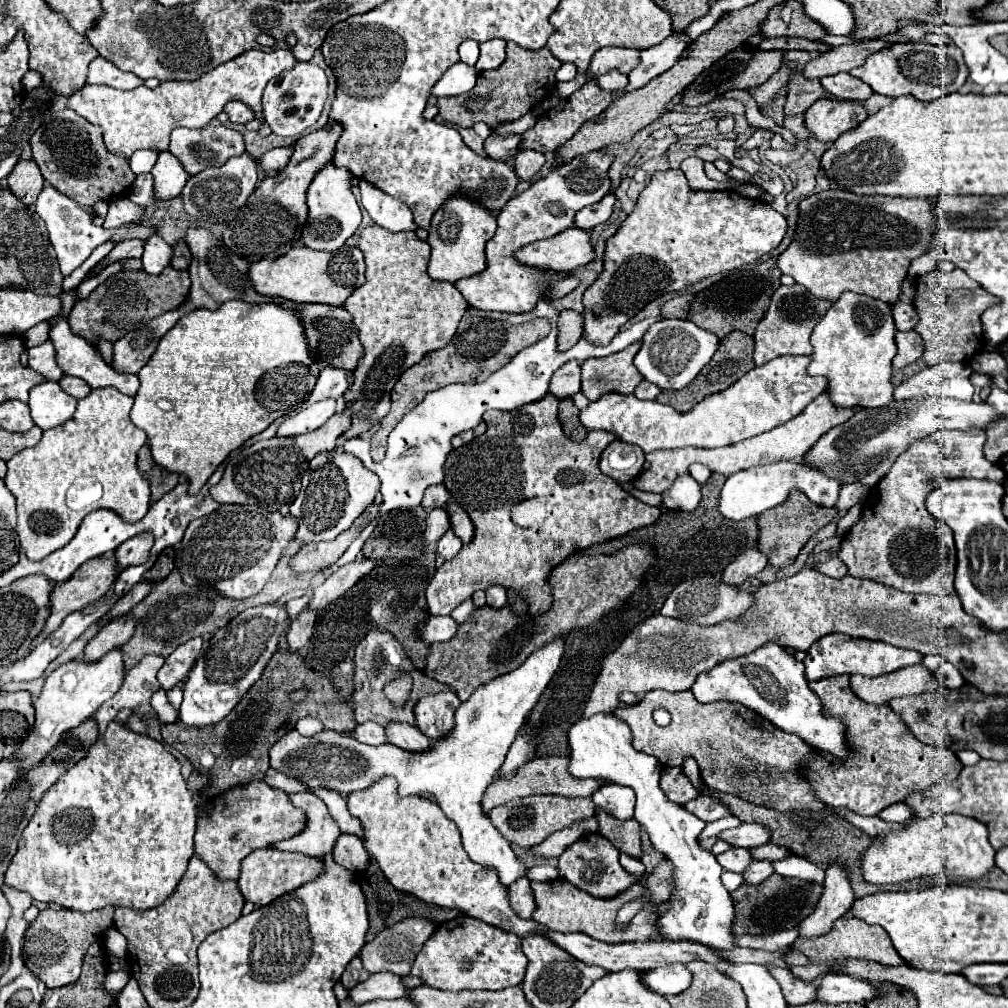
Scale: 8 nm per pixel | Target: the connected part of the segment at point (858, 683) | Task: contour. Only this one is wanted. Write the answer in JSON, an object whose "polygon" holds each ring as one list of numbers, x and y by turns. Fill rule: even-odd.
{"polygon":[[922,663,898,669,882,677,852,677,854,693,872,705,882,705,896,697,936,691,938,687,940,685,934,681,934,673]]}

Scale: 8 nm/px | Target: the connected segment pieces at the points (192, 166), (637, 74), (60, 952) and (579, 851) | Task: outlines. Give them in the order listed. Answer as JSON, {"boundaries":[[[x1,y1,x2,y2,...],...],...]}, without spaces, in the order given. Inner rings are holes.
{"boundaries":[[[208,125,202,129,184,129,184,127,174,129,174,133,170,133,168,151,182,163,188,175,198,175,202,169,224,165,230,157,242,155,246,149,244,149,244,139,238,131,224,125]],[[672,33,660,45,654,45,650,49,640,51,640,63,638,63,638,67,628,73,630,85,626,85,626,91,640,89,648,81,652,81,654,77,658,77,664,71,668,71,680,59,682,51,686,49,686,43,682,41,682,37,684,37,684,33,680,33,680,35]],[[114,907,98,909,94,913,78,913,70,909,40,911,34,923,28,925,24,935,24,963,48,989,64,987,80,977,82,959,94,941,100,941,104,931,112,925]],[[586,833,580,841,570,845,560,855,560,877,570,881,574,887,582,889,584,893,590,893,592,897,602,897,602,899,616,897,618,893,624,893,626,889,630,889,630,885,640,881,640,877,634,877,622,869,622,865,618,863,618,849,600,833]]]}

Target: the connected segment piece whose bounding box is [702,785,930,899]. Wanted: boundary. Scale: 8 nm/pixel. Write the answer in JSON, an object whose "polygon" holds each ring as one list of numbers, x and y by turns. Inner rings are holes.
{"polygon":[[702,785,702,793,716,797,718,801,722,801,728,811,738,817,744,823,760,823,766,825,770,829,770,841,776,845,784,845,790,849,790,853,806,857,810,861,814,861,818,867,826,869,832,863,842,863,848,867,848,881,852,885,852,891,856,895,856,899,868,895,868,893,878,893,878,891,912,891,912,889,922,889,922,887,930,887,930,879,914,879,914,881,904,881,898,885,872,885,868,881,864,881,862,871,858,867,858,859,860,855,872,845,872,839,862,833,860,829,856,829,854,825,850,825,840,813,834,811,786,811,780,813,776,809,768,809,768,807,760,807,748,801,742,801,740,797,732,797,728,793,718,793,706,785]]}

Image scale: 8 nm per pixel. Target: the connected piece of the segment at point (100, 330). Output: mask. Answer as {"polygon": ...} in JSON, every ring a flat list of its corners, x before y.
{"polygon":[[166,267,160,275,148,275,146,271,120,271,98,285,98,289,94,289,88,299,76,301,68,315,68,325,74,335,82,335,90,345,96,345,100,339,114,343,138,323,154,319,182,305,188,297,188,289,188,271,176,271,172,267]]}

